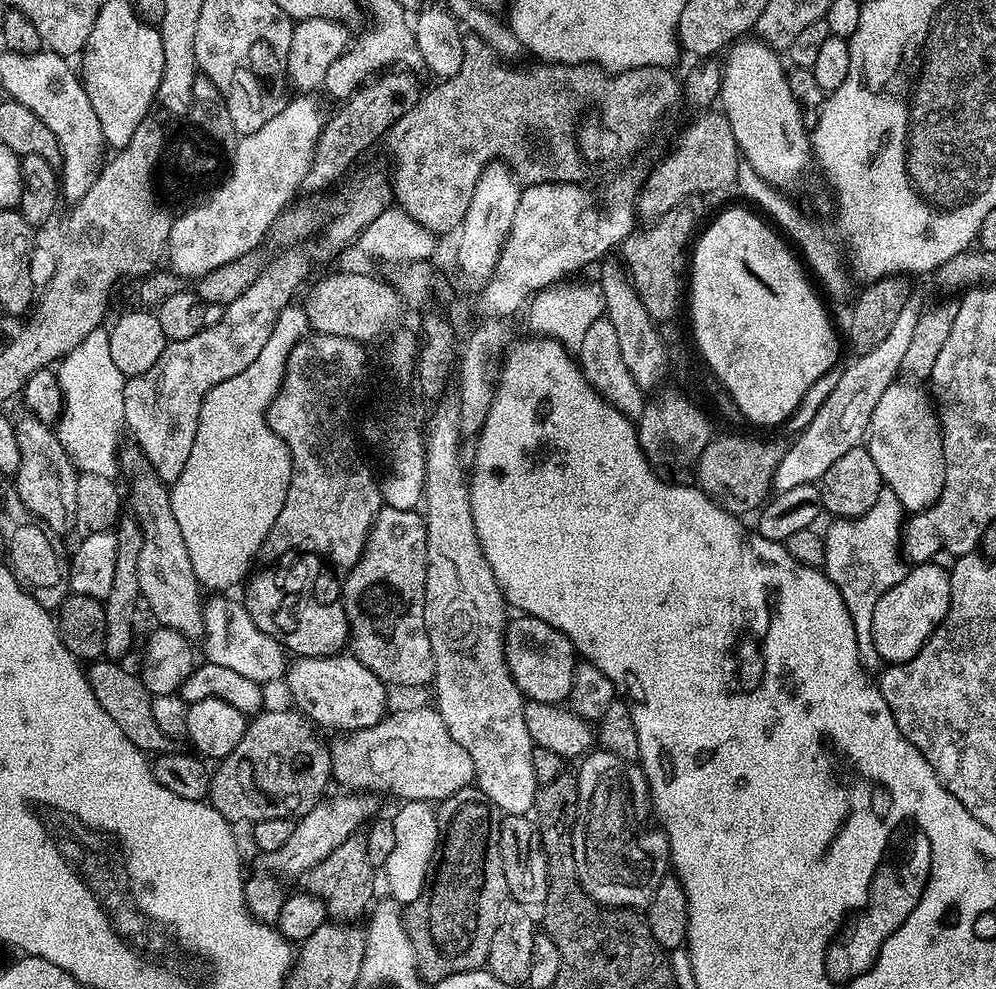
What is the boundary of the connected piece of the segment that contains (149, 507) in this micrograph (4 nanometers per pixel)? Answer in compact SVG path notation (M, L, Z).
M128 445L119 453L118 462L121 469L130 476L132 484L130 502L134 508L133 515L144 534L144 545L138 556L138 586L143 603L160 619L165 628L172 628L189 638L199 637L204 631L204 608L202 605L202 585L194 574L194 566L190 562L190 554L186 550L186 542L182 538L182 530L178 530L178 520L174 518L171 493L167 485L152 472L143 453L136 447Z

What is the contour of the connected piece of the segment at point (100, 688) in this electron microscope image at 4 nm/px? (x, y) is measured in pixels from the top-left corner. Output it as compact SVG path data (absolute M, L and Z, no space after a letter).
M101 658L87 665L86 675L92 684L94 698L98 698L102 710L106 710L106 714L110 714L114 722L124 727L126 738L130 738L130 742L134 742L145 754L163 754L169 751L169 737L160 732L154 720L154 711L151 709L152 693L135 671L127 672L120 664L123 663Z

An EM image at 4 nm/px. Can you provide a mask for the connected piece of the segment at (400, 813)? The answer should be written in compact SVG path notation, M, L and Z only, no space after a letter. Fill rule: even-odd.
M406 800L399 807L396 816L391 817L394 826L394 851L382 866L382 872L388 883L387 895L402 906L411 906L425 895L426 885L442 844L442 820L440 824L435 810L432 809L435 807L426 800Z

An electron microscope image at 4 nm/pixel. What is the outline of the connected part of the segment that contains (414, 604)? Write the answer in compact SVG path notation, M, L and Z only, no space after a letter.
M387 506L381 507L376 522L372 525L372 532L368 535L368 547L359 562L351 565L348 577L342 580L342 603L348 615L348 626L350 629L350 652L356 659L362 662L375 674L377 678L384 681L385 685L401 684L404 688L420 688L423 684L431 685L436 674L436 663L432 653L432 643L428 637L428 627L424 617L424 603L426 602L426 574L428 573L428 526L425 517L419 511L410 509L394 509Z

